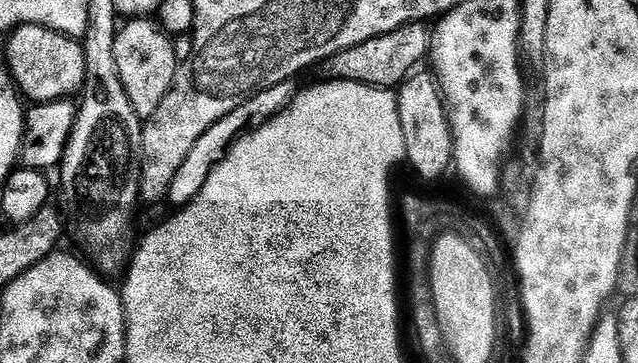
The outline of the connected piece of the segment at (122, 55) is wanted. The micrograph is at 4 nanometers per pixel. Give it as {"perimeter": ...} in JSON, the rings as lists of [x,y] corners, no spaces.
{"perimeter":[[[135,17],[118,28],[115,55],[121,85],[124,86],[133,109],[145,121],[153,113],[157,113],[157,105],[165,101],[179,70],[180,63],[175,56],[172,36],[161,30],[150,18]]]}

